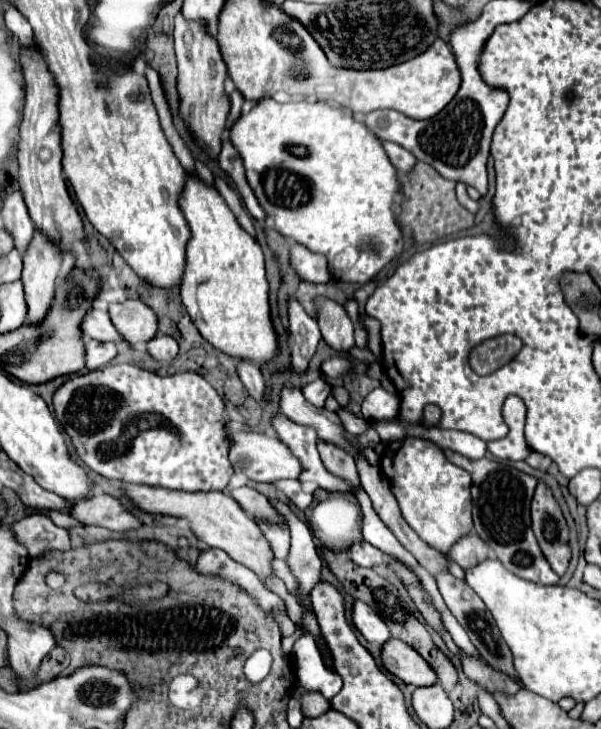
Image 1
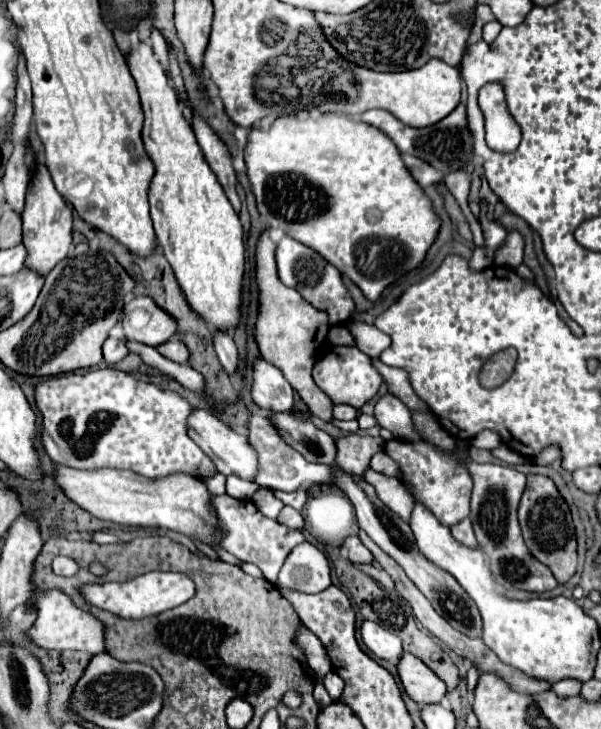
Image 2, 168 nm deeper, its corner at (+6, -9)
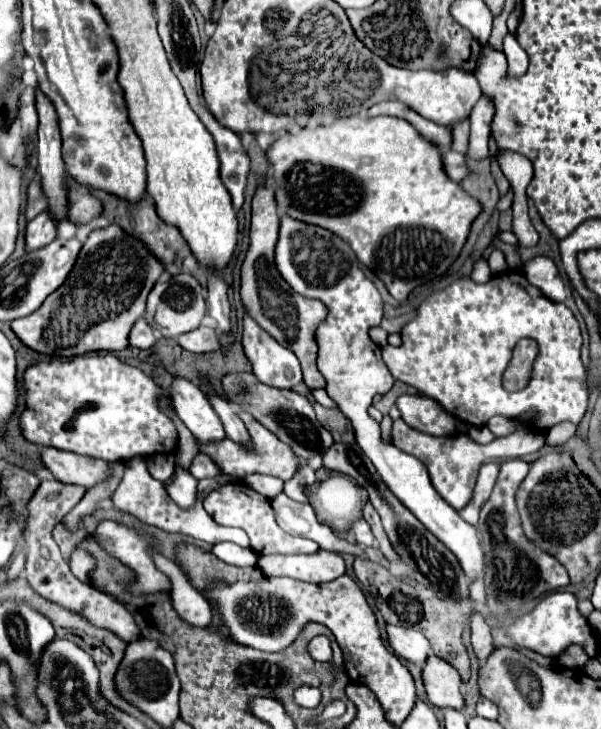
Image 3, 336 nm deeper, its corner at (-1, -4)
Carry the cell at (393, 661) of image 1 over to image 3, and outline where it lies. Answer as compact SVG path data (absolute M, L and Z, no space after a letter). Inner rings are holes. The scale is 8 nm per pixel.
M431 655L423 667L423 683L429 701L435 707L451 707L461 711L465 697L461 693L461 677L445 659Z

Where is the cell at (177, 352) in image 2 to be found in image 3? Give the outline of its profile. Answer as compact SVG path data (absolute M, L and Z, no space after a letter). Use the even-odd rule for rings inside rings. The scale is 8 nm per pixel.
M201 325L199 329L177 337L177 343L191 353L209 353L209 351L219 349L217 331L209 325Z

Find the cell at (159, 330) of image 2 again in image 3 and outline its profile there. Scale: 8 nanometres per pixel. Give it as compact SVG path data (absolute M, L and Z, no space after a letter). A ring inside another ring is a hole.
M181 273L173 277L163 275L147 299L147 319L155 329L163 333L163 337L179 337L183 333L197 329L205 315L207 315L205 289L189 273Z

